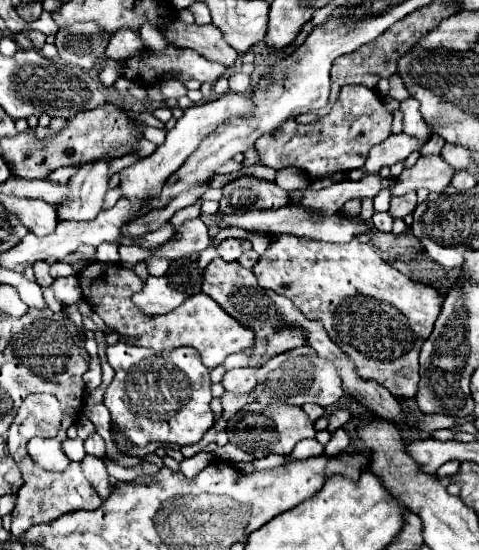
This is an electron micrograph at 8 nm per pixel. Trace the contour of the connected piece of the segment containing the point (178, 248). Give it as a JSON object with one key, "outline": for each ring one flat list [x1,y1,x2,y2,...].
{"outline":[[191,219,179,227,173,241,167,241,163,247,155,249,153,255,165,257,171,261,171,259,177,259,183,255,193,255,193,253,207,249,209,241,211,241,211,237,207,233,207,227,201,225,199,219]]}

